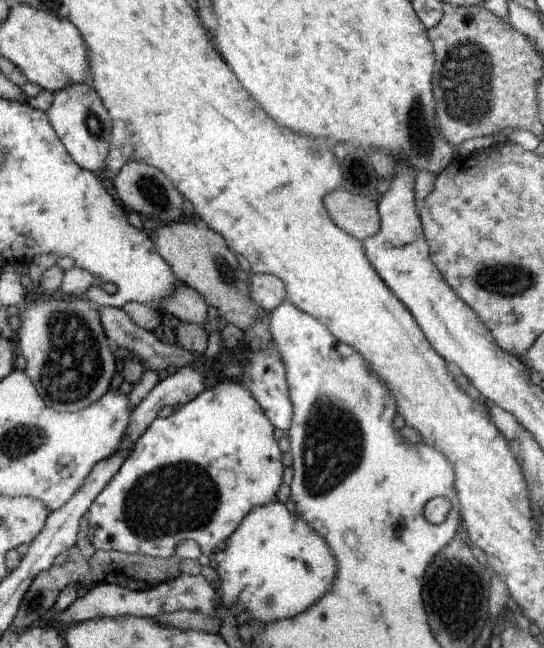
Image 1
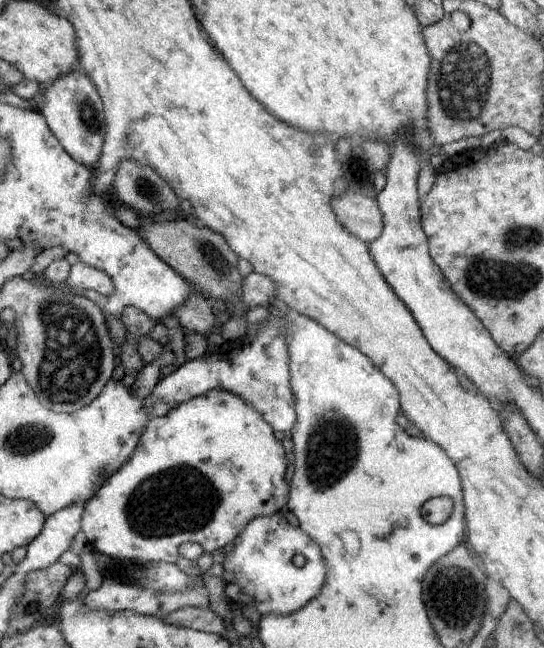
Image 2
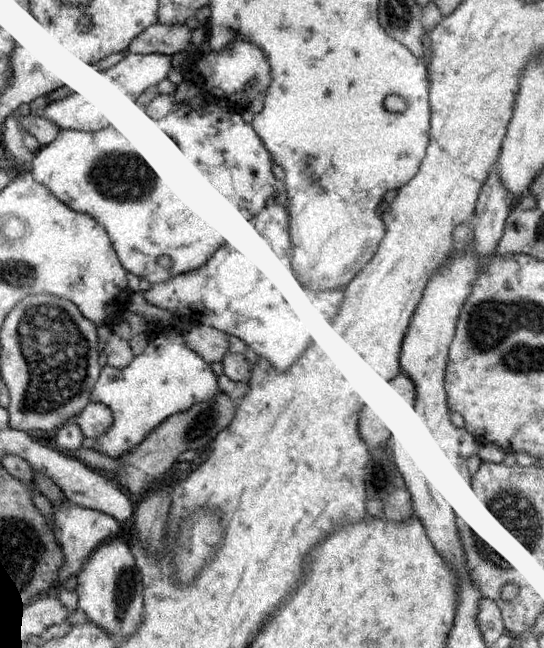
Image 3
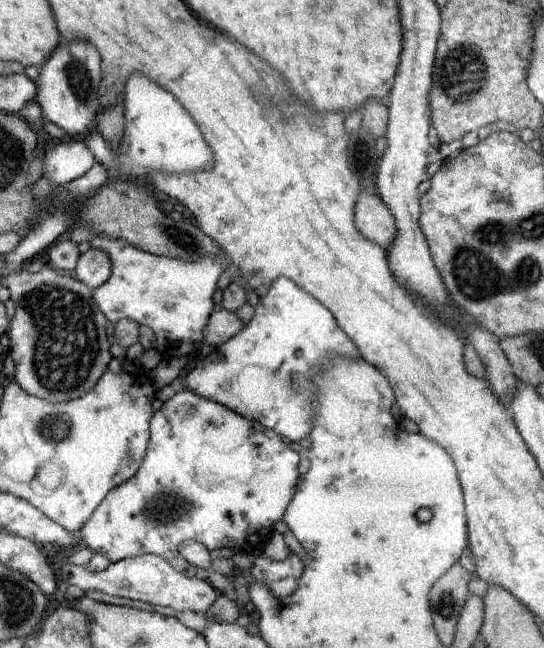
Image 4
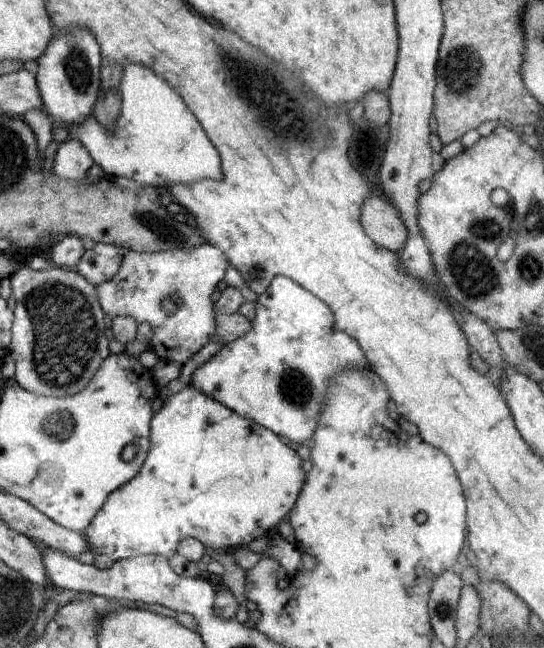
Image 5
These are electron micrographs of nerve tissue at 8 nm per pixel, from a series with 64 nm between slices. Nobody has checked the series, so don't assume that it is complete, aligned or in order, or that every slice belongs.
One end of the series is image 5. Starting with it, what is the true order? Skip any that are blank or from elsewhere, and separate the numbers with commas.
5, 4, 3, 2, 1

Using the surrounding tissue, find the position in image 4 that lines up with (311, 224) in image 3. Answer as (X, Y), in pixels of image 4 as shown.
(325, 411)

